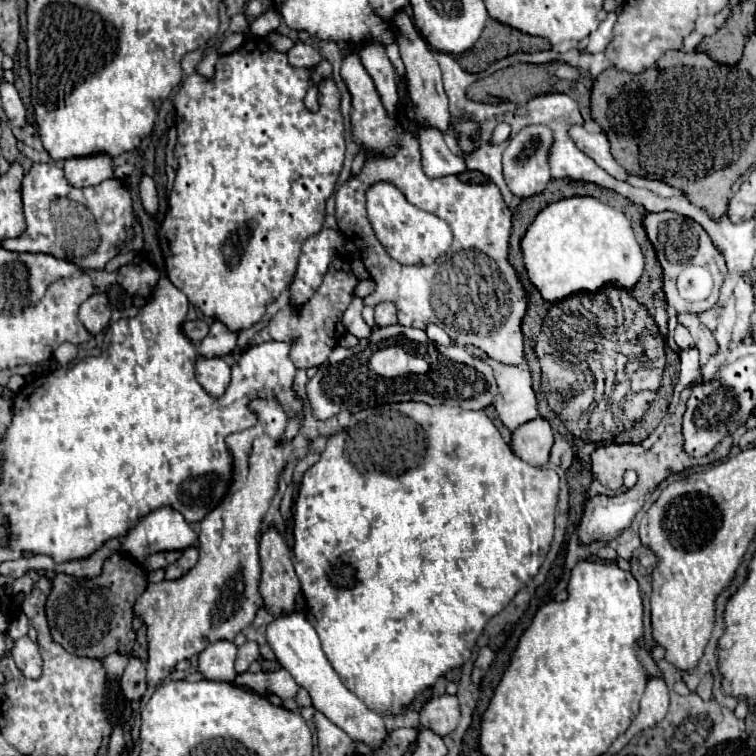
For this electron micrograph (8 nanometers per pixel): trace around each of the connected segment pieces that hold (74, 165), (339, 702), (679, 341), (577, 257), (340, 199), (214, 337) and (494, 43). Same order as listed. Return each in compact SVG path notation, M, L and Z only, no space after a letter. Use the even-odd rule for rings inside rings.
M104 153L92 157L76 157L64 161L64 177L72 187L92 187L102 183L104 179L112 179L112 159Z
M294 611L288 615L278 615L272 623L268 623L266 639L268 639L268 645L272 647L272 651L276 653L276 659L280 661L280 665L286 671L290 671L294 681L310 693L312 703L320 713L324 713L334 725L344 729L354 741L368 745L372 751L382 747L382 743L390 735L384 725L382 715L368 709L354 693L350 693L344 687L344 683L340 681L340 677L332 669L332 665L328 663L326 655L320 647L316 629L306 621L306 617L302 613Z
M678 323L678 327L676 327L676 331L674 331L674 339L676 339L676 345L682 347L682 349L694 345L694 339L692 339L690 331L688 331L684 325L680 325L680 323Z
M570 197L544 207L522 237L522 253L528 279L550 303L578 291L594 293L610 283L632 289L642 273L642 251L630 221L594 197Z
M404 133L400 145L394 157L370 157L360 175L348 179L336 193L338 229L354 239L362 251L364 267L376 283L374 293L364 299L364 305L376 307L382 301L392 301L398 309L400 325L426 329L426 325L434 323L442 327L456 345L474 345L500 363L522 365L520 321L526 315L526 293L514 267L508 263L512 213L498 187L494 183L468 185L456 175L430 179L422 171L416 137ZM374 181L390 181L412 205L444 219L454 235L452 247L432 265L398 265L390 259L374 237L367 217L365 193Z
M214 321L210 327L210 333L198 347L198 355L212 359L212 357L226 357L234 351L238 335L228 331L220 321Z
M490 17L486 21L486 29L482 31L482 37L474 43L472 49L456 55L456 61L468 73L480 73L494 61L504 59L508 53L510 55L518 51L534 53L534 51L546 51L546 49L550 49L550 43L546 39L522 33Z

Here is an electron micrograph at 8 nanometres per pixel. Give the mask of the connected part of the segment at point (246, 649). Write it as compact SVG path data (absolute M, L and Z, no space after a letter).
M246 641L242 647L238 647L238 655L236 655L236 671L244 673L248 671L248 665L252 661L256 661L260 657L258 645L254 641Z

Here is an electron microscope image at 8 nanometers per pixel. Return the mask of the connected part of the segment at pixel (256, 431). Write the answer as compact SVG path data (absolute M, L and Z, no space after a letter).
M274 397L254 399L254 401L250 401L248 409L256 415L258 423L246 431L232 433L226 437L226 445L228 445L228 451L232 455L232 465L234 465L232 483L230 483L224 499L200 521L198 563L180 579L174 579L174 581L164 579L160 583L148 583L146 591L134 603L134 617L142 619L146 625L148 655L150 655L146 667L148 667L148 685L150 687L156 687L164 677L168 677L178 661L198 655L210 643L216 643L220 639L234 641L234 637L254 621L256 611L264 607L264 599L258 591L258 583L260 583L260 557L258 557L260 525L262 525L262 519L270 507L272 497L276 495L278 481L282 479L282 471L288 463L288 457L294 451L294 445L292 445L292 441L284 441L288 415L284 413L282 405Z

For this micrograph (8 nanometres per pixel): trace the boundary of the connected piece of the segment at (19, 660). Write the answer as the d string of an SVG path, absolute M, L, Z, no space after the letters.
M28 637L18 639L14 643L12 657L14 657L16 667L22 671L24 677L30 677L30 679L40 677L40 673L42 673L42 657L40 657L38 645L34 641L30 641Z

